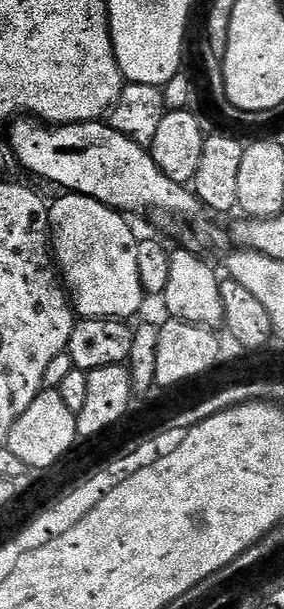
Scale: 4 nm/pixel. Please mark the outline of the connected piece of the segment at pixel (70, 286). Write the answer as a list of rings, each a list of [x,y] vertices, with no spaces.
[[[69,192],[59,196],[63,197],[49,205],[49,244],[76,314],[83,319],[131,319],[145,302],[145,294],[137,275],[140,238],[131,230],[130,220],[92,197]]]

